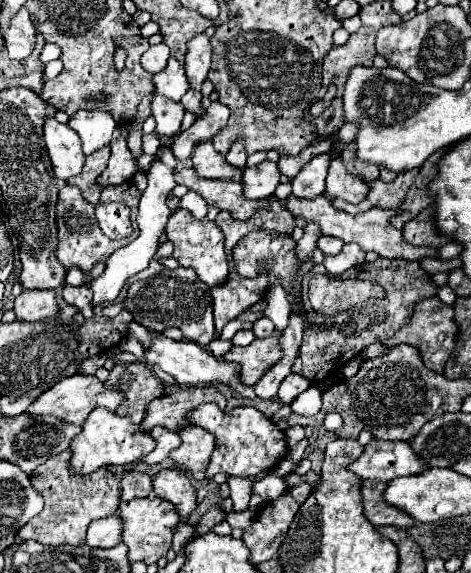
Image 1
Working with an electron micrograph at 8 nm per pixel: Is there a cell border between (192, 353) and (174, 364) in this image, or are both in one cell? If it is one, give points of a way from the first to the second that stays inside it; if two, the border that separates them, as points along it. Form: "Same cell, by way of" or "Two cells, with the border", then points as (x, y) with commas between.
Same cell, by way of (182, 358)

